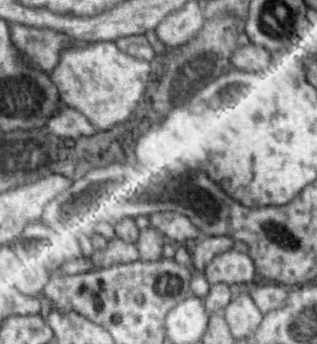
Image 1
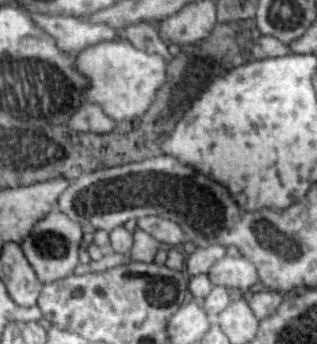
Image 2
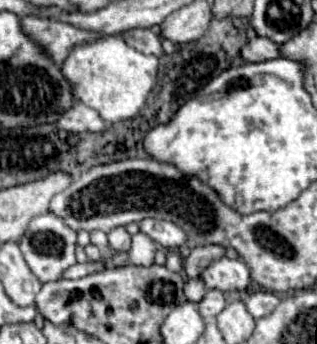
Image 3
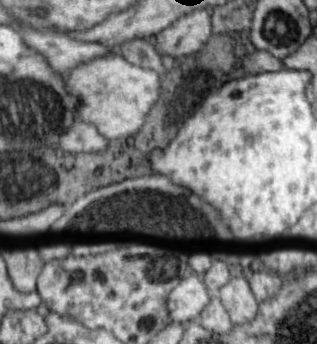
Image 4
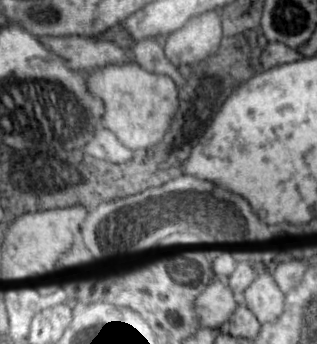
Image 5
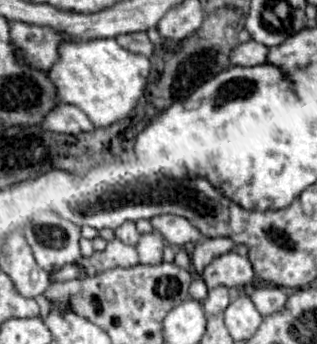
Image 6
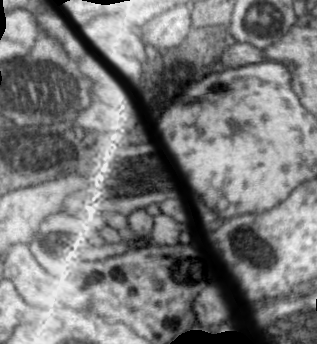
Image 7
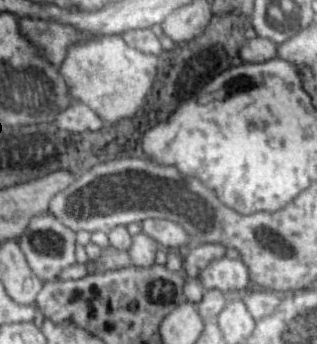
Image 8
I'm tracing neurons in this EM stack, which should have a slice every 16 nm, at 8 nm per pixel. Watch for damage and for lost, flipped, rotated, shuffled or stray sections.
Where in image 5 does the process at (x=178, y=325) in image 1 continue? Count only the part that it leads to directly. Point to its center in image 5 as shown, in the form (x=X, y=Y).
(x=216, y=304)

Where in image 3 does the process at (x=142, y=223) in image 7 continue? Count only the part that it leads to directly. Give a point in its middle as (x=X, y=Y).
(x=120, y=240)

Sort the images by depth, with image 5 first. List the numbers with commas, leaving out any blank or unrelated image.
5, 2, 4, 7, 3, 8, 1, 6

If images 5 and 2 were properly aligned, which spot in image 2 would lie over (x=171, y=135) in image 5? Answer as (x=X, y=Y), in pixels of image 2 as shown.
(x=156, y=108)

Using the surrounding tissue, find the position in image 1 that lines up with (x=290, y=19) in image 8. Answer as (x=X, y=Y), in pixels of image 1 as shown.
(x=284, y=26)

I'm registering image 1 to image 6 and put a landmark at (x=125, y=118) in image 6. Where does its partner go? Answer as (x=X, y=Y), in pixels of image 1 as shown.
(x=124, y=122)

